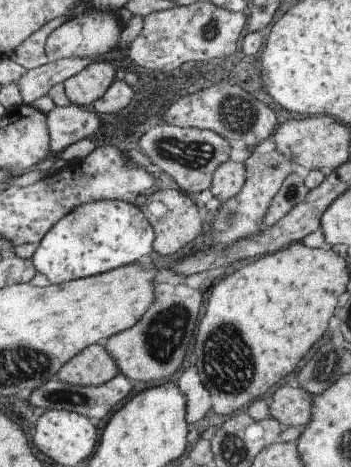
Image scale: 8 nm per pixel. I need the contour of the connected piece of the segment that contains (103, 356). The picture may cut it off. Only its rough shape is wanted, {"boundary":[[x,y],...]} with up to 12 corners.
{"boundary":[[91,344],[56,373],[74,386],[98,386],[117,374],[116,363]]}

